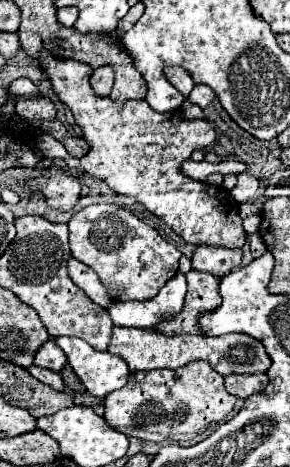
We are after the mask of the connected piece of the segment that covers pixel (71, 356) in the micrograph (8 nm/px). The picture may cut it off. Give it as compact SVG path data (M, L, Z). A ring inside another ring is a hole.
M62 336L56 338L56 344L64 350L64 354L68 356L68 364L92 396L104 398L106 394L126 384L130 370L120 356L94 350L80 338Z

